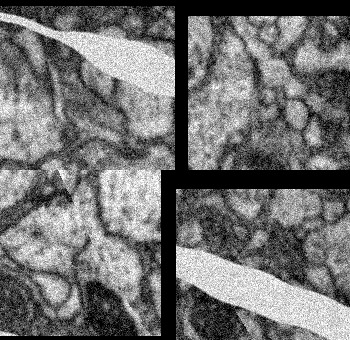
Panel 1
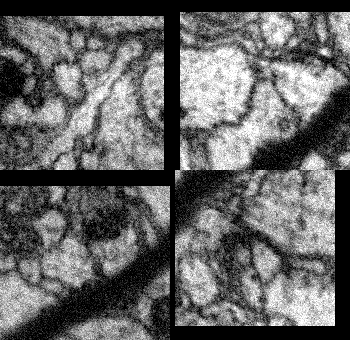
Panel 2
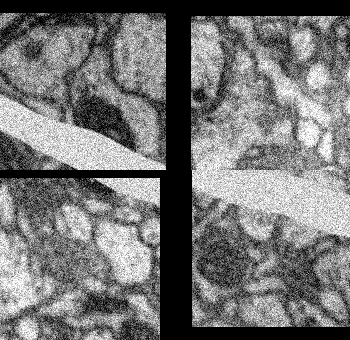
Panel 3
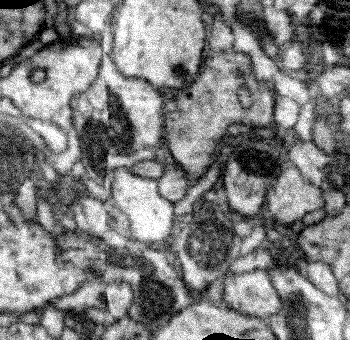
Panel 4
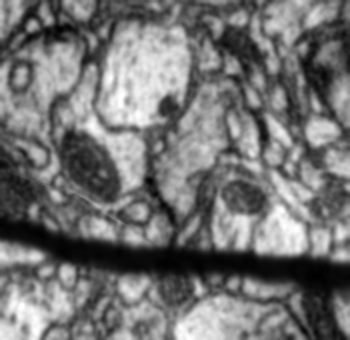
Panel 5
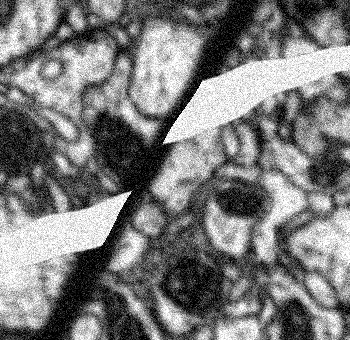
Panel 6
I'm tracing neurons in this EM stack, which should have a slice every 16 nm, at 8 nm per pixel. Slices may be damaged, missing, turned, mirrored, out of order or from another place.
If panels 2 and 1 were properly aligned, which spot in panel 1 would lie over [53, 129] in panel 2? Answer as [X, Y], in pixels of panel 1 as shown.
[308, 75]

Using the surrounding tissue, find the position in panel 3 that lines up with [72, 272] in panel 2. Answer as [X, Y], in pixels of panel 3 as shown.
[304, 233]

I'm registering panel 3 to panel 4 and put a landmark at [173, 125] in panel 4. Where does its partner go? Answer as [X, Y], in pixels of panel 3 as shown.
[196, 145]

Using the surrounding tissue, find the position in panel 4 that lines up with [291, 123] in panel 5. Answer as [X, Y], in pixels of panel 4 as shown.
[304, 76]

